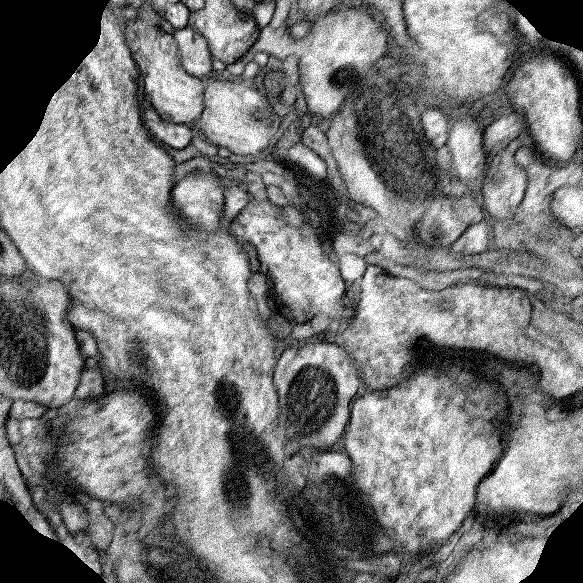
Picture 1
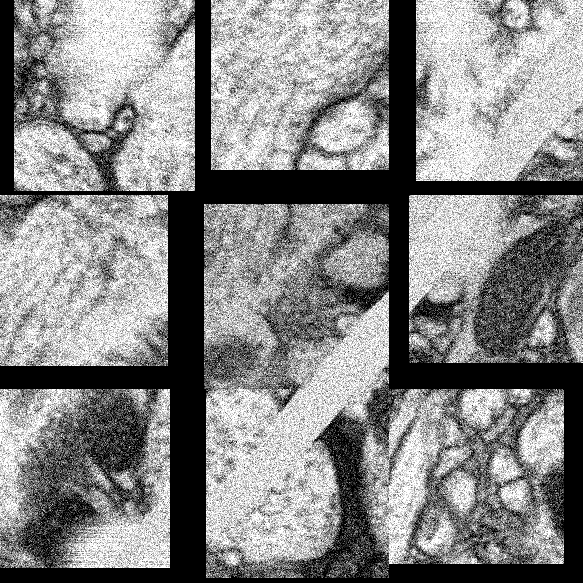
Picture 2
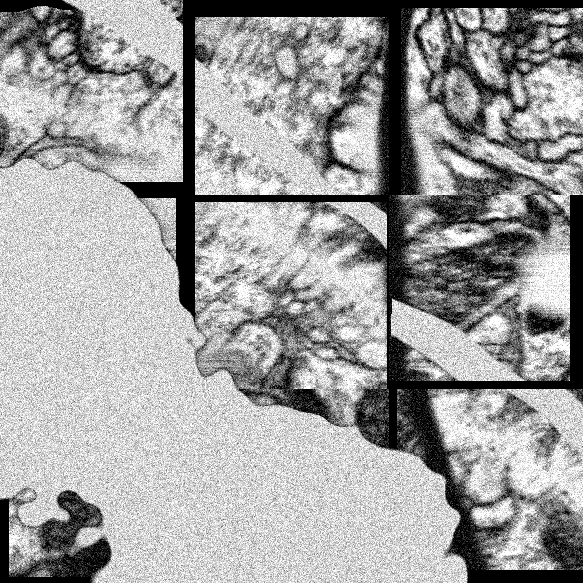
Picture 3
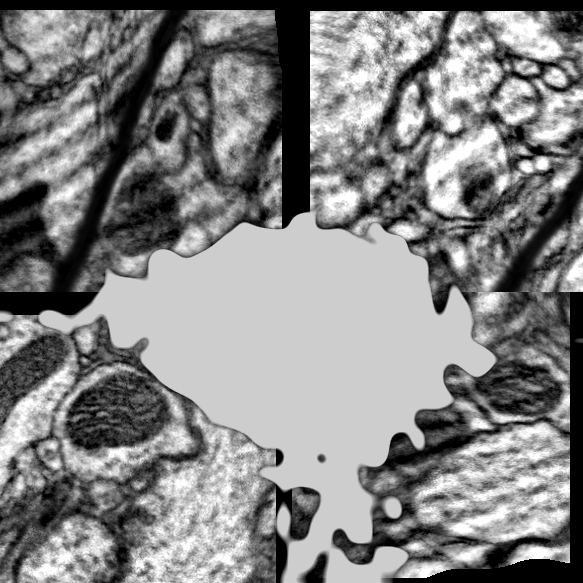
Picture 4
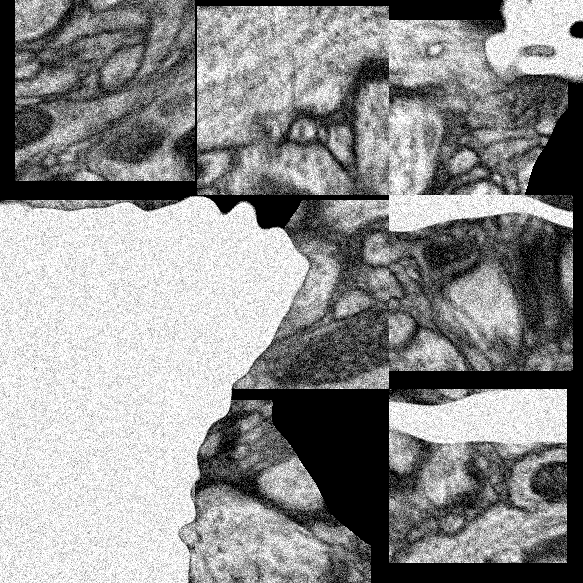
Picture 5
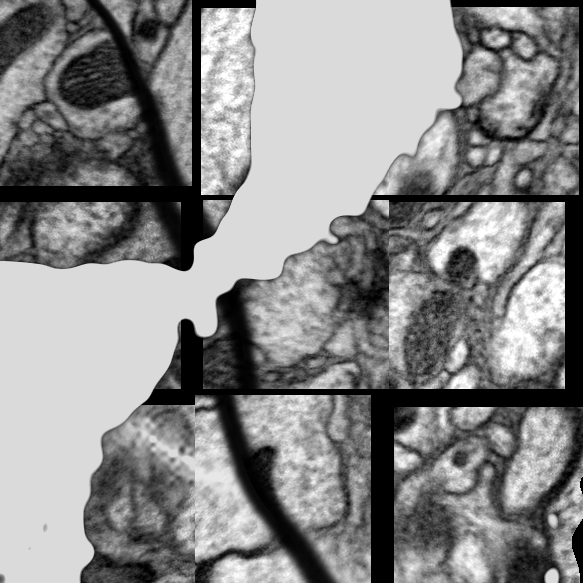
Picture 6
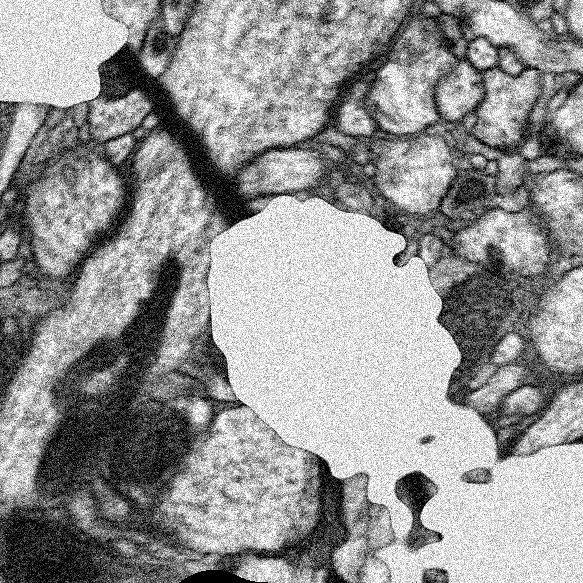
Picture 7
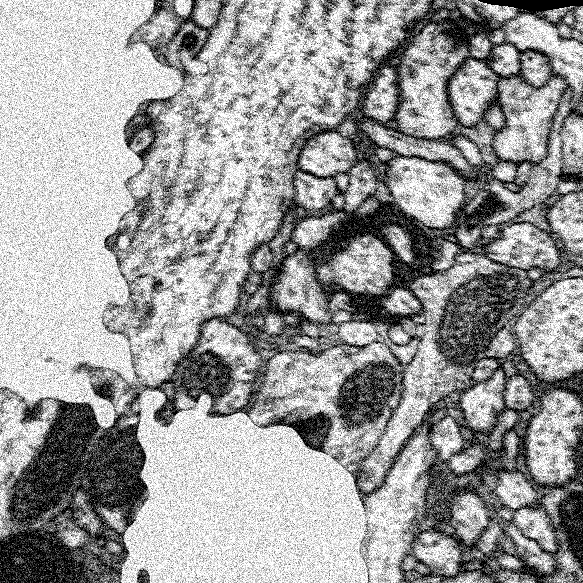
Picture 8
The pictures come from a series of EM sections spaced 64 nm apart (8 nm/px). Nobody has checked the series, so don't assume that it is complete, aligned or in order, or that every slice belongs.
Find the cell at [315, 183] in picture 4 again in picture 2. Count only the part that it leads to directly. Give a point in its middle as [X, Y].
[344, 126]

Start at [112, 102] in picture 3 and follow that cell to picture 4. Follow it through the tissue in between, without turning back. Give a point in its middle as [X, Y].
[153, 420]

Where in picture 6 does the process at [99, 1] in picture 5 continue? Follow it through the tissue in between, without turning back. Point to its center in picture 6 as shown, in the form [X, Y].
[468, 559]

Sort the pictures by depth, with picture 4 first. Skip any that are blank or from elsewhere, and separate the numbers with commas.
4, 6, 1, 7, 5, 8, 2, 3

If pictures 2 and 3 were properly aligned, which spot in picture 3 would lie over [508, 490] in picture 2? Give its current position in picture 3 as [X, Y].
[482, 514]

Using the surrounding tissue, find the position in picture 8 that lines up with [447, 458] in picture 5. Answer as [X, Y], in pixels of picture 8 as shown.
[322, 301]

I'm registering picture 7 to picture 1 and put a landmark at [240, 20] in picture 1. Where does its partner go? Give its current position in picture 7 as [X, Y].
[521, 125]

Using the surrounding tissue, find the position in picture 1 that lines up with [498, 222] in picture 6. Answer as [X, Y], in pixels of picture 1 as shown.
[332, 35]

